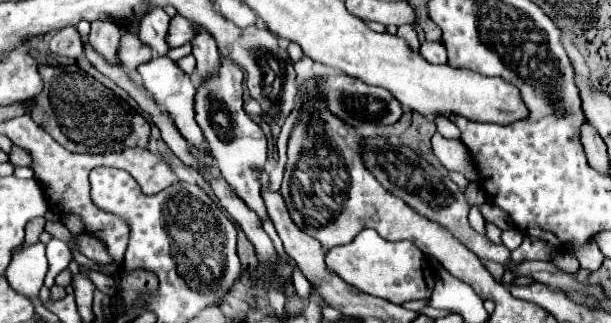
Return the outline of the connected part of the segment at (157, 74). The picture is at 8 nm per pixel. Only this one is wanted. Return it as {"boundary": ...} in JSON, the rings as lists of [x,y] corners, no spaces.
{"boundary":[[[154,56],[152,60],[148,60],[146,64],[138,66],[138,74],[142,76],[142,86],[150,92],[150,96],[154,98],[154,102],[158,106],[162,106],[174,120],[174,126],[178,128],[178,132],[182,134],[182,138],[198,148],[200,152],[210,156],[208,150],[208,142],[200,130],[200,126],[194,120],[194,94],[196,94],[196,86],[192,86],[190,78],[176,66],[176,62],[172,62],[168,56]]]}

